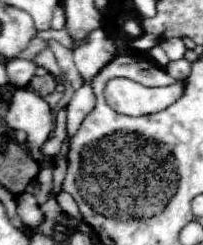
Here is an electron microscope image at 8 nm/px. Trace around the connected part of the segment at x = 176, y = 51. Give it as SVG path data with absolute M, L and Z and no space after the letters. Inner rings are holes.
M165 39L161 43L161 47L165 49L165 53L167 53L169 59L181 59L185 55L185 51L187 51L181 39Z

